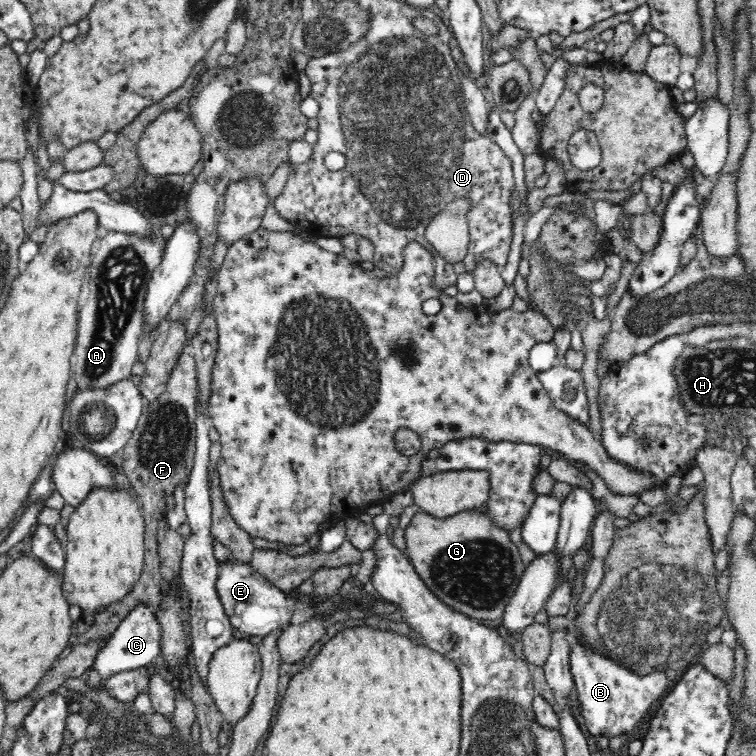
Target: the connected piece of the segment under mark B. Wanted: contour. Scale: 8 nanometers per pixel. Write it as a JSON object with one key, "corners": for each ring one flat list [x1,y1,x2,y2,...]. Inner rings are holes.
{"corners":[[578,643,571,653,570,667,575,679,575,687,582,708,585,725,594,737,625,736,638,729,644,718,652,716,652,706,661,701,670,686,664,672,652,672,646,676,635,674,630,668,622,667,618,662,592,653]]}

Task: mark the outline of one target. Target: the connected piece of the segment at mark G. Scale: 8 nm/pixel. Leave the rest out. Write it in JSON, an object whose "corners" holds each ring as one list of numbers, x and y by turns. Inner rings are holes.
{"corners":[[481,509,459,512,446,518,436,518,431,514,418,512,403,529,405,550,402,551,412,563,415,573,442,604,484,624,501,619,524,574,525,566,519,548,510,541,509,535,505,530,498,530,493,526]]}

